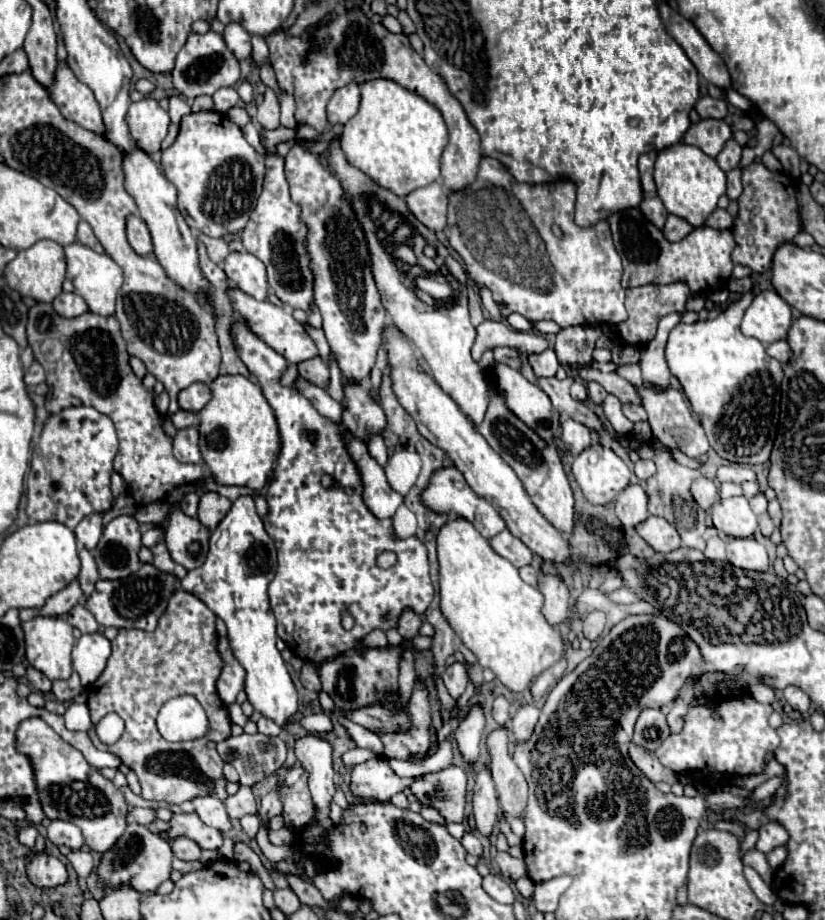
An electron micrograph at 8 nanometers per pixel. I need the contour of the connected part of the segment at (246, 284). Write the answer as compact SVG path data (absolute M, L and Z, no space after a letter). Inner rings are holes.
M229 253L223 263L223 271L229 277L229 281L233 281L243 293L255 297L257 301L267 299L265 265L261 265L261 261L251 253Z

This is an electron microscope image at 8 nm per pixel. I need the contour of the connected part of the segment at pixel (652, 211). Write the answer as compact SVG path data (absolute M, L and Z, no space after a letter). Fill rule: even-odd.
M655 195L655 197L645 197L643 201L641 201L641 211L643 211L643 215L649 219L649 221L653 221L653 225L657 225L659 229L663 229L663 225L665 225L665 219L667 219L667 209L663 207L663 203L661 203L661 199Z

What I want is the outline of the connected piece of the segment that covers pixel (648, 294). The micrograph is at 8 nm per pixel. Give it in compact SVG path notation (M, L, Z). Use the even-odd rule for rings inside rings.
M681 281L677 283L669 283L669 285L645 285L645 287L633 287L625 291L625 307L629 313L629 319L617 325L617 333L619 337L627 343L627 345L635 345L635 347L643 347L647 345L657 331L657 323L663 315L673 313L673 311L685 311L685 301L689 297L689 287Z

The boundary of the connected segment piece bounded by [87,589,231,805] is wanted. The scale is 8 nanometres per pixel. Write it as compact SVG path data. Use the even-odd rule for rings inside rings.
M183 589L175 591L171 597L169 597L169 605L165 609L165 613L161 615L159 619L159 625L155 631L147 633L147 631L139 631L139 629L121 629L117 633L117 637L111 641L113 645L113 651L111 651L111 657L107 661L107 667L105 671L101 673L101 677L91 683L87 687L87 693L89 693L89 699L87 699L87 705L89 705L89 713L91 713L91 721L93 721L93 727L89 729L89 737L93 741L93 745L101 751L109 751L113 755L117 755L139 779L139 785L143 789L143 797L145 799L151 799L151 801L165 801L165 803L175 803L175 805L181 805L183 801L189 801L193 797L199 797L199 795L211 795L211 797L219 797L221 801L227 797L225 793L225 777L223 777L223 761L219 757L219 753L209 747L209 743L217 743L217 741L225 741L229 735L231 735L231 721L229 721L229 711L225 707L225 703L219 699L217 695L217 679L225 667L223 663L223 657L217 649L217 635L215 635L215 613L201 601L197 599L193 593L187 593ZM185 693L191 693L195 695L201 705L205 707L205 711L209 713L209 719L213 721L213 729L209 731L207 737L203 739L197 739L197 741L183 741L183 743L169 743L165 741L157 727L155 727L155 719L157 719L157 713L159 709L171 699L171 697L177 697L177 695L185 695ZM107 713L117 713L123 721L125 721L125 733L123 737L107 747L103 745L97 735L95 735L95 725L107 715Z

